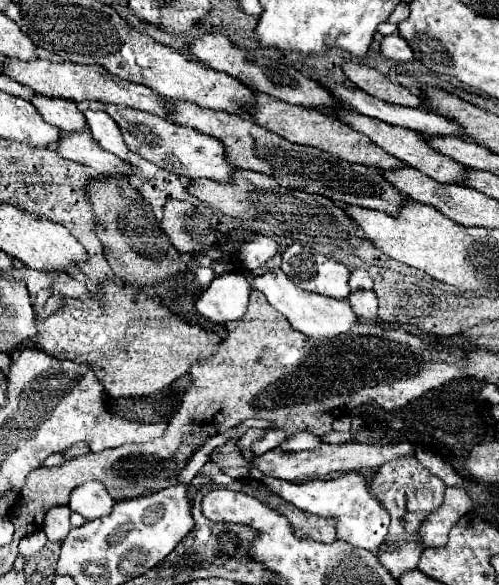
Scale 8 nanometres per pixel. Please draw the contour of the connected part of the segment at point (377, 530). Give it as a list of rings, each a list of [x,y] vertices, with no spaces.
[[[351,471],[351,473],[345,473],[345,475],[331,479],[331,481],[303,481],[303,483],[291,483],[291,481],[283,481],[283,479],[275,479],[275,477],[265,475],[261,481],[273,493],[277,493],[285,501],[293,503],[295,507],[315,513],[315,515],[321,515],[321,517],[327,517],[327,519],[335,519],[337,537],[351,543],[353,547],[377,551],[377,547],[387,537],[389,515],[381,507],[381,503],[369,493],[367,479],[361,473]]]

